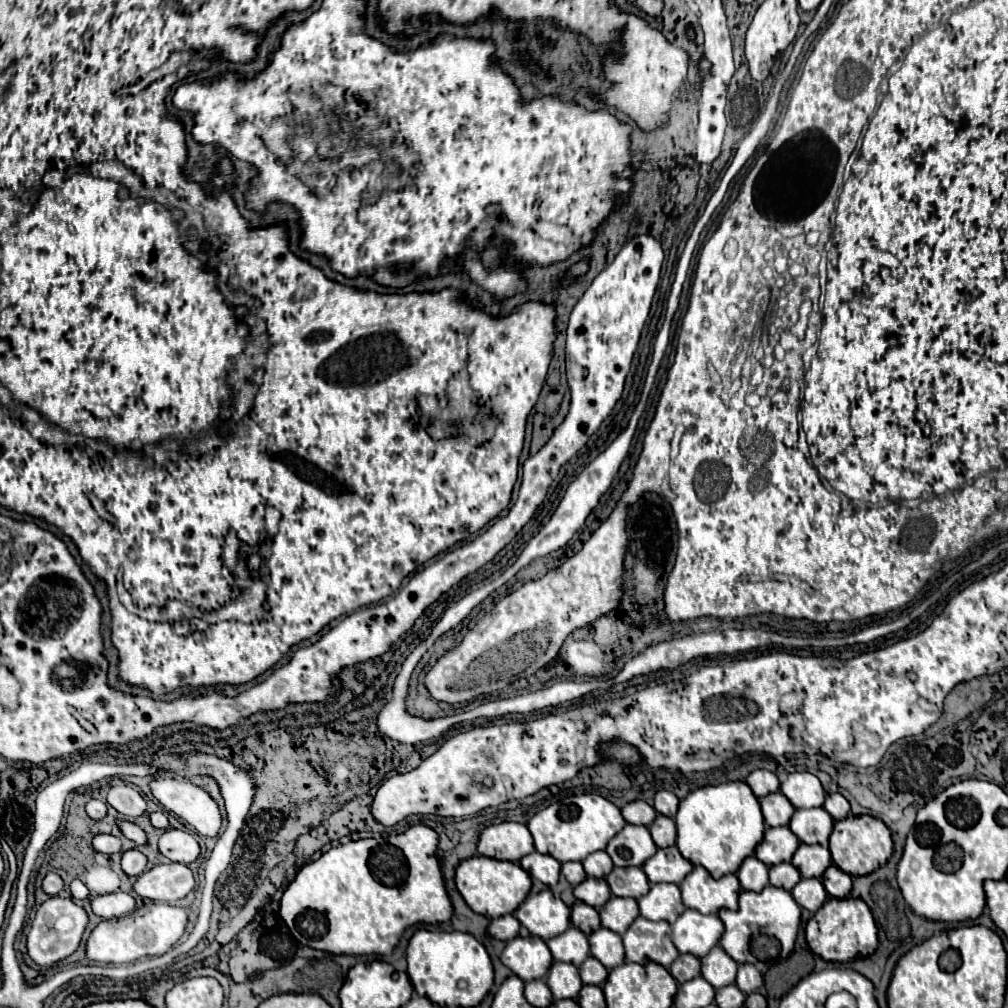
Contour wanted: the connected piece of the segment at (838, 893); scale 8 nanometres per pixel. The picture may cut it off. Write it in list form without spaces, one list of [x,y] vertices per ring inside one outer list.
[[[832,864],[822,876],[822,884],[832,898],[846,898],[852,890],[852,876]]]

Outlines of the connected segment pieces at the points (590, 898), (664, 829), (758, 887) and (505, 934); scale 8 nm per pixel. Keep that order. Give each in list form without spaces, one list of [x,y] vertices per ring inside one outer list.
[[[586,878],[582,884],[574,886],[574,896],[588,906],[600,908],[610,898],[610,888],[604,878]]]
[[[658,814],[656,820],[650,826],[650,834],[652,834],[652,838],[654,838],[654,842],[656,842],[658,848],[674,846],[674,842],[676,842],[676,826],[674,826],[674,820],[668,818],[668,816]]]
[[[748,856],[740,870],[736,872],[740,884],[744,890],[752,890],[752,892],[762,892],[762,888],[768,886],[768,866],[762,864],[758,858]]]
[[[506,914],[506,916],[500,916],[500,918],[494,918],[490,922],[490,928],[488,928],[490,936],[494,936],[496,940],[512,940],[518,936],[520,932],[520,922],[516,920],[514,914]]]

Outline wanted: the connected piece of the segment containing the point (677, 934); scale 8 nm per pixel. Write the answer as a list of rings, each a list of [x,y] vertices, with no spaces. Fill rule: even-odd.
[[[688,908],[672,924],[672,942],[682,954],[702,958],[718,944],[722,932],[722,920],[716,914],[702,914]]]

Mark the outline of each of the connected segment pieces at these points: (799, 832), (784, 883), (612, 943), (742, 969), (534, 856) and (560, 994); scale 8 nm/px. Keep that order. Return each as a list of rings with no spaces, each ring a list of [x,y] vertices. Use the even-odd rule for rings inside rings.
[[[808,808],[796,810],[788,826],[800,842],[828,846],[828,836],[832,832],[834,820],[824,808]]]
[[[778,864],[774,868],[770,868],[770,884],[772,886],[778,886],[778,888],[784,888],[784,890],[792,890],[798,882],[800,882],[800,872],[798,868],[794,868],[792,864]]]
[[[600,926],[596,932],[588,936],[590,940],[590,952],[596,960],[606,964],[608,970],[624,964],[624,946],[622,938],[616,932],[610,932],[608,928]]]
[[[740,964],[738,966],[738,976],[736,976],[736,986],[744,994],[752,994],[762,986],[762,974],[752,964]]]
[[[532,852],[528,856],[524,856],[520,860],[520,866],[536,880],[554,886],[560,878],[560,862],[554,860],[548,854],[540,854],[540,852]]]
[[[554,962],[552,964],[546,982],[548,982],[556,1000],[560,1000],[560,998],[576,1000],[580,988],[582,988],[578,968],[574,964],[564,964],[564,962]]]

